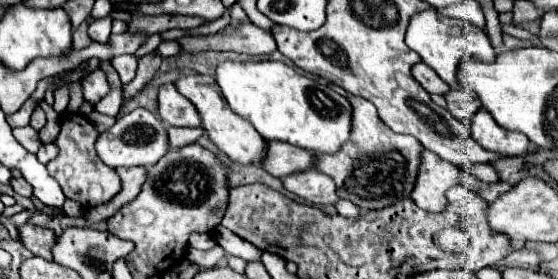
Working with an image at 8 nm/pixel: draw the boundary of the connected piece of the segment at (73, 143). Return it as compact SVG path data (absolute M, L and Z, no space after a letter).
M73 112L69 116L61 116L61 130L59 136L55 138L55 146L59 148L59 154L47 164L49 174L59 182L63 188L63 194L75 202L79 202L85 210L109 202L119 190L121 190L121 180L117 172L105 164L101 164L93 142L97 140L97 130L95 126L79 112Z

